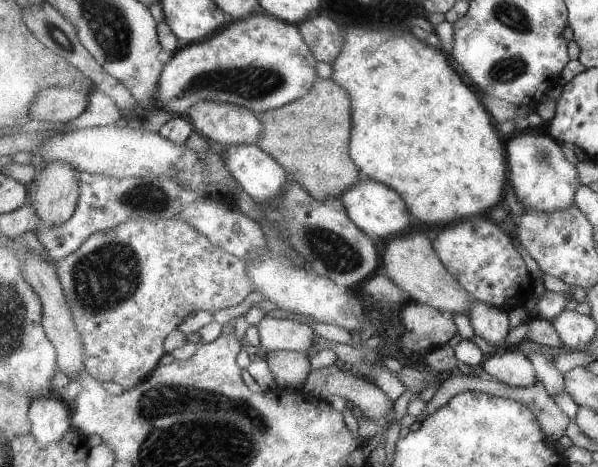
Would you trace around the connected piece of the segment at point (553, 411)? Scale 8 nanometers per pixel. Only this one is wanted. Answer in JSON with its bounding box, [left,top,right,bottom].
[508,380,572,440]

